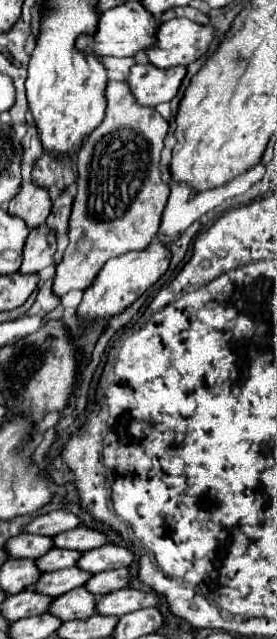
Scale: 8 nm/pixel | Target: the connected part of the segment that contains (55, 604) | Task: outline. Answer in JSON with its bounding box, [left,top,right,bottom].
[49,586,95,620]

